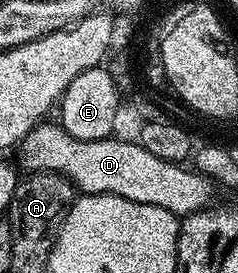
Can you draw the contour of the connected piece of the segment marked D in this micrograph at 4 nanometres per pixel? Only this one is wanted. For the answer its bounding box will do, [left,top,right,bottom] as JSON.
[17,122,217,218]

